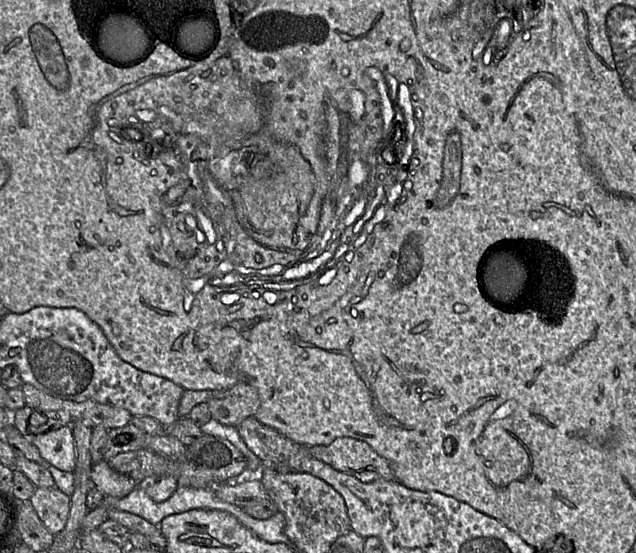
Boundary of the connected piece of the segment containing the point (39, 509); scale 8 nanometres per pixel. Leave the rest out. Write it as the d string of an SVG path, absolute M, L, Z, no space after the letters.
M54 486L36 487L29 499L40 520L54 536L66 526L71 507L70 498Z

